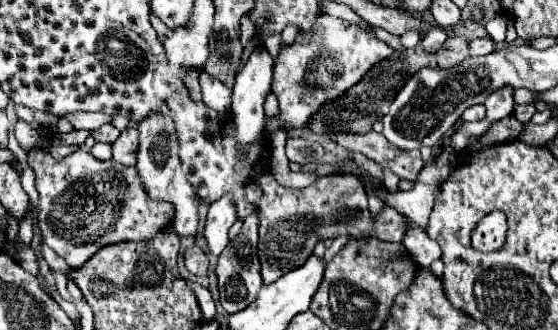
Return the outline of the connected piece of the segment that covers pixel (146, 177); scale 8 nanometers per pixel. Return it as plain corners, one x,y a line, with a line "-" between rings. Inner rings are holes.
149,116
145,122
137,126
139,130
139,150
137,150
137,174
141,186
145,188
147,196
157,202
173,204
173,230
179,236
195,236
197,232
197,200
193,200
193,192
189,192
189,184
185,184
185,174
181,172
181,162
177,160
177,136
173,132
173,124
165,120
165,116

